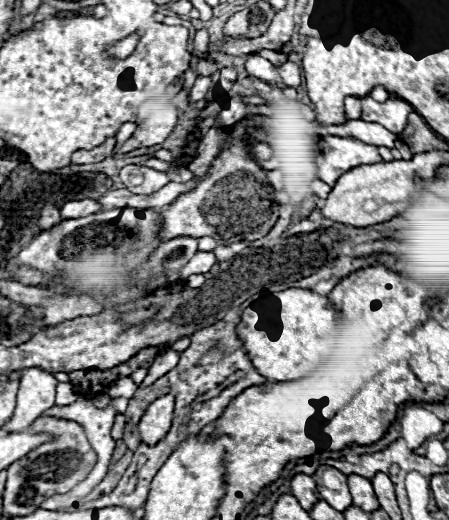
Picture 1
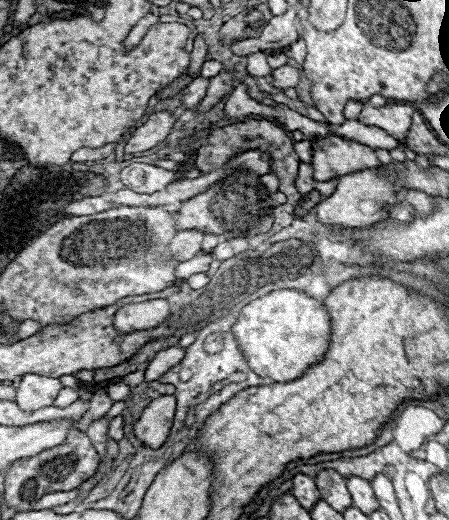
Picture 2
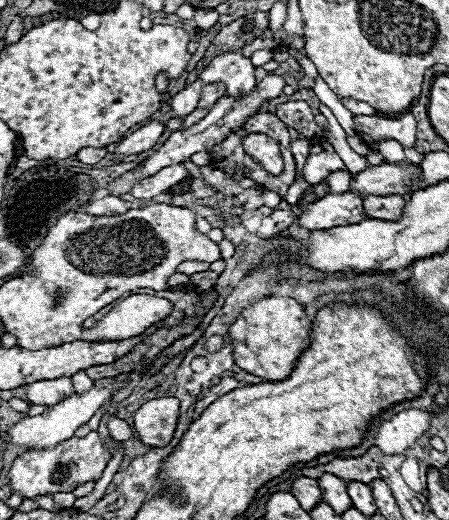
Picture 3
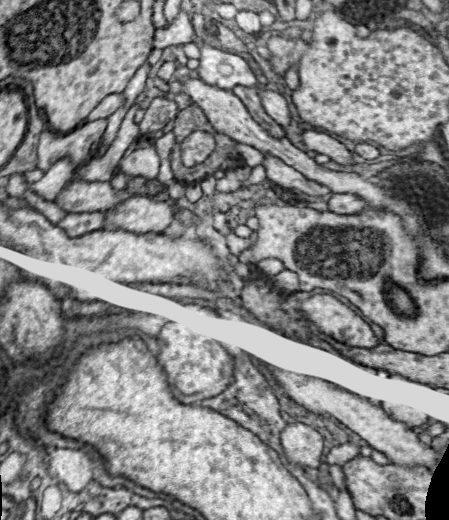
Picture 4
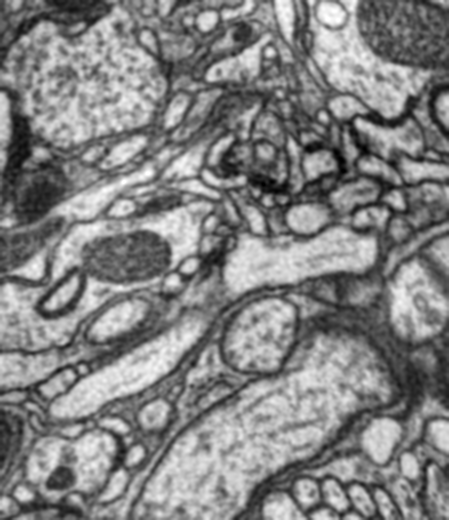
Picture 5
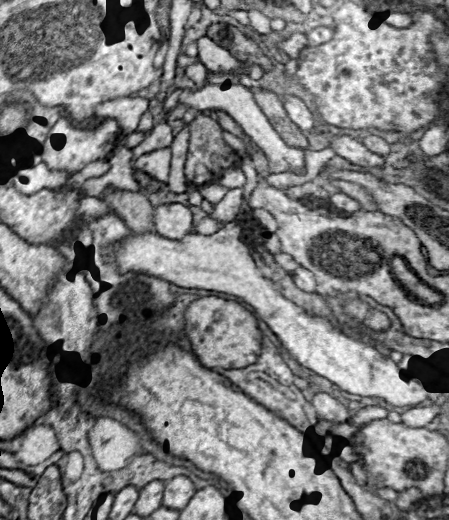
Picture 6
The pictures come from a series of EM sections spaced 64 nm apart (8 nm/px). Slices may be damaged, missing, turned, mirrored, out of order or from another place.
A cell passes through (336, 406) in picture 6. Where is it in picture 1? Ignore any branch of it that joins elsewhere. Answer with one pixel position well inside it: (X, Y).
(155, 424)

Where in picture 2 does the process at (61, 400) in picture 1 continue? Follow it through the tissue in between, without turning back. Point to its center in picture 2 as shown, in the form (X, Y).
(67, 396)

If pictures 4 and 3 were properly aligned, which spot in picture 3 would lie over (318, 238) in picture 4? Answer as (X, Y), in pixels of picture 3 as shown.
(143, 240)

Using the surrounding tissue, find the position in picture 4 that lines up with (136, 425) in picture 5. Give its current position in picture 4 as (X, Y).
(323, 451)

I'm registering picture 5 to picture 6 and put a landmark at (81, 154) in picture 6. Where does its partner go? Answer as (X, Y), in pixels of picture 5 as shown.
(389, 151)

